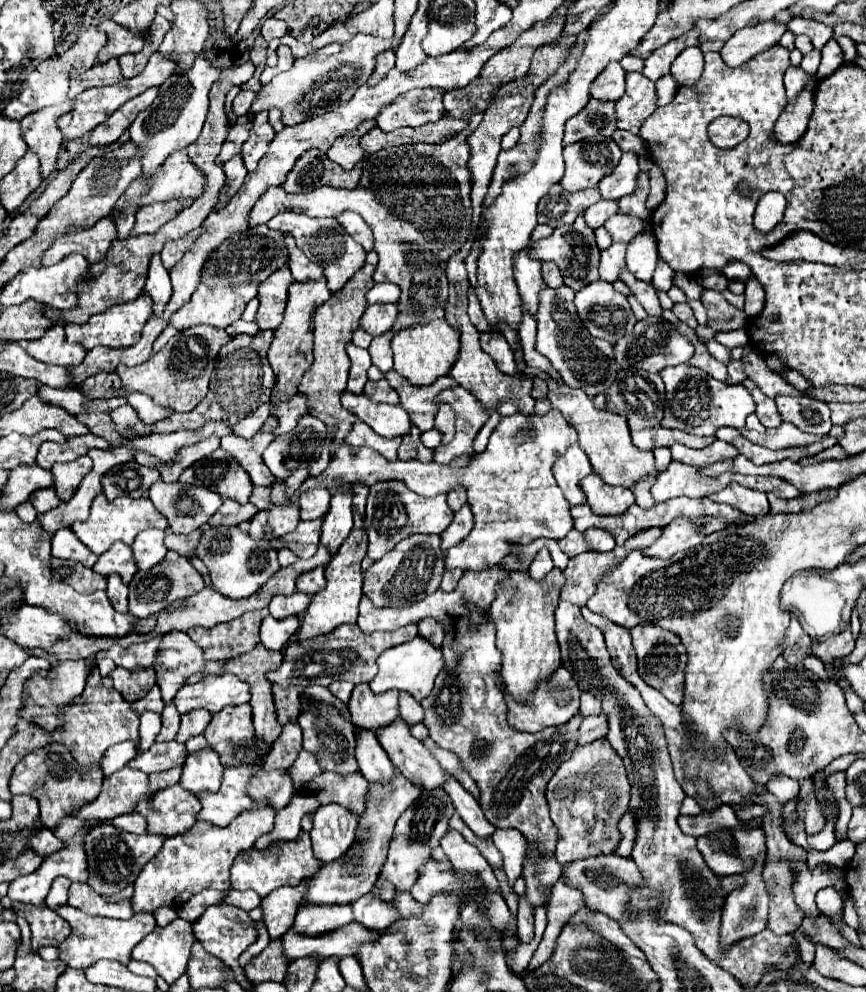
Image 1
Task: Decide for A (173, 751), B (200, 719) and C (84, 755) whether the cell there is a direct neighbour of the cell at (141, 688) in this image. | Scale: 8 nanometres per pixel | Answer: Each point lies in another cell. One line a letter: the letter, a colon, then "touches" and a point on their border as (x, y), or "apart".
A: apart
B: apart
C: touches (117, 691)

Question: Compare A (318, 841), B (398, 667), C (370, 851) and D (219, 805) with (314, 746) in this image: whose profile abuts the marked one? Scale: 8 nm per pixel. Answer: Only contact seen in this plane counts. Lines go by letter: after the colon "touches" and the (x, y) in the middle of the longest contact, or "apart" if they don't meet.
A: apart
B: apart
C: apart
D: apart

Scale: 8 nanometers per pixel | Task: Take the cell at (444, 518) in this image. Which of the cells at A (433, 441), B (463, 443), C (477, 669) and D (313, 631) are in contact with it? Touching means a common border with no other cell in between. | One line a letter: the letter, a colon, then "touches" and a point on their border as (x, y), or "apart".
A: apart
B: apart
C: apart
D: touches (364, 521)

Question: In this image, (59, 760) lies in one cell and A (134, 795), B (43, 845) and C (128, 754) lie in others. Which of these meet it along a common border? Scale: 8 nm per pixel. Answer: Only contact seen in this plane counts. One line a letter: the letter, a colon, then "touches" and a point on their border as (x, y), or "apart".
A: touches (92, 800)
B: touches (46, 827)
C: touches (102, 771)

